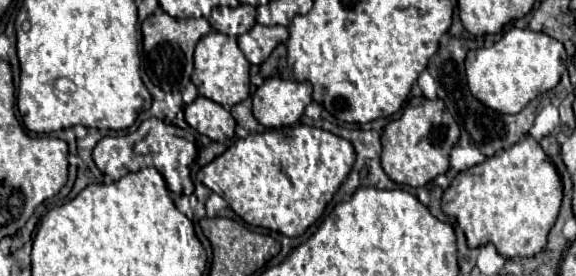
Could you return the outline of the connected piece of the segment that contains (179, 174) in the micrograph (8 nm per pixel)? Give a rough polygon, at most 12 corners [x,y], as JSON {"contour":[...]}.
{"contour":[[159,119],[103,137],[95,165],[113,181],[155,167],[191,195],[195,137]]}

